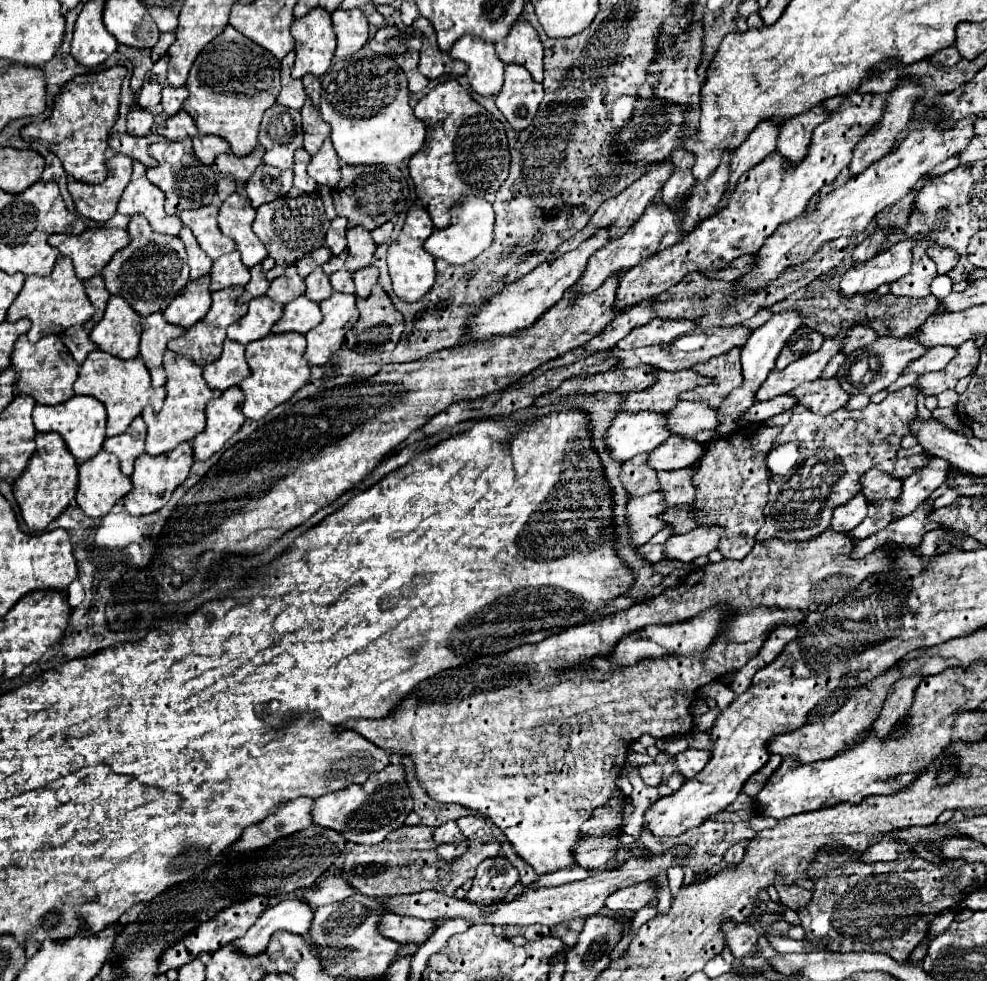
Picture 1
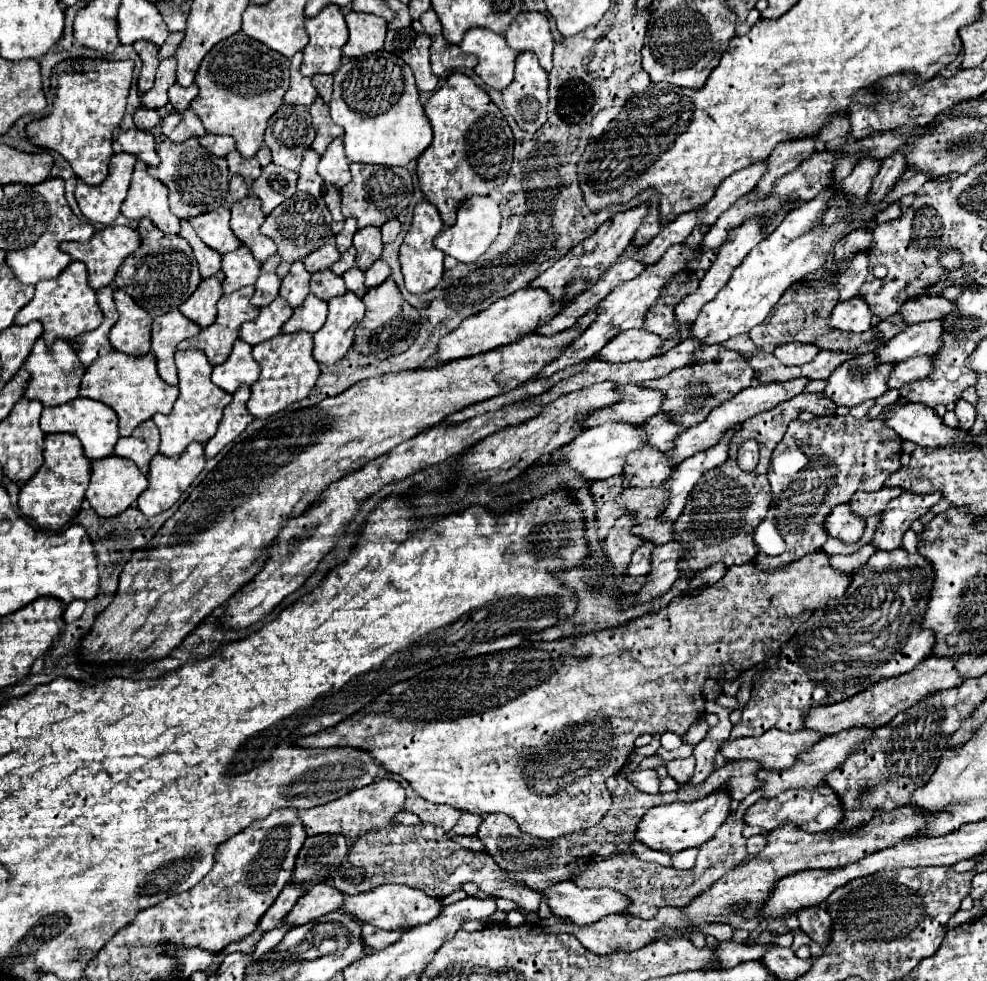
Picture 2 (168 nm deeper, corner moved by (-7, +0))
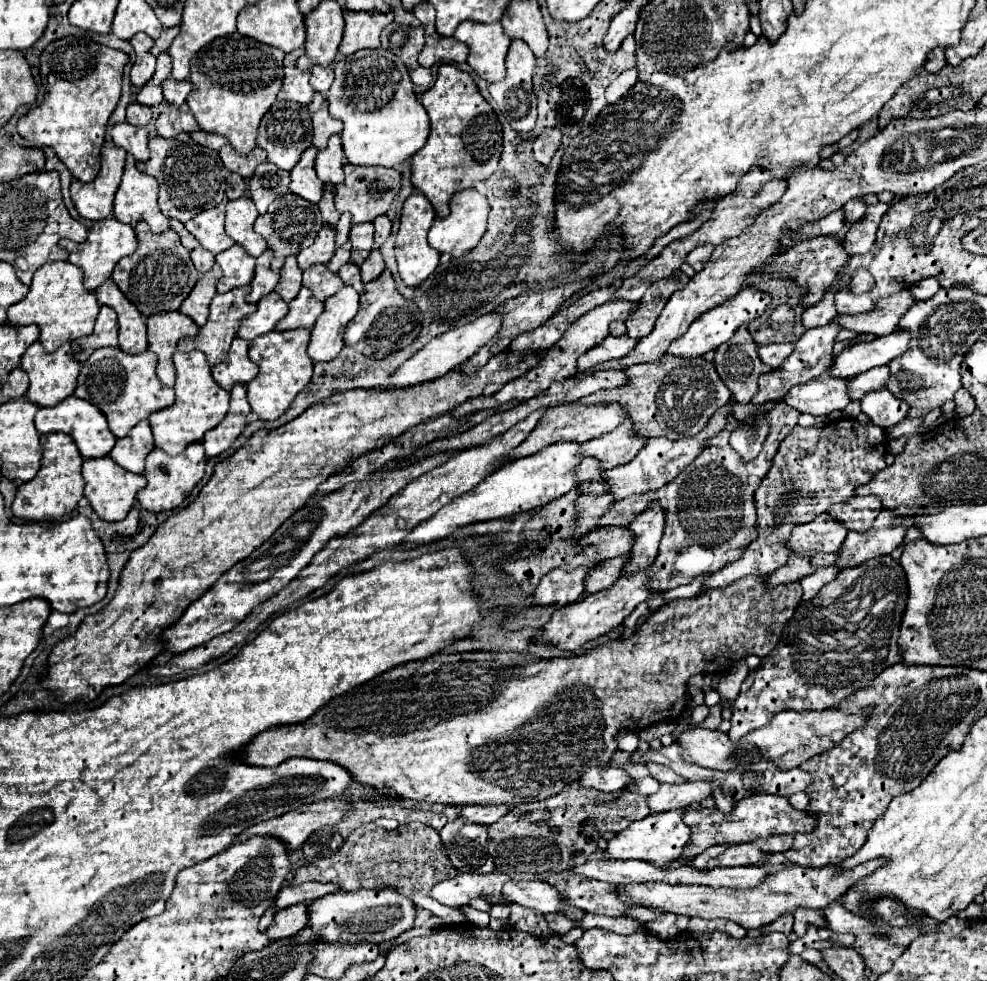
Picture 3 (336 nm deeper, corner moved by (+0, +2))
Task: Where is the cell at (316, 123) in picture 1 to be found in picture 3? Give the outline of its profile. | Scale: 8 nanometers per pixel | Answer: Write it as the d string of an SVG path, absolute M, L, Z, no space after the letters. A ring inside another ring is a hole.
M319 92L313 96L313 102L309 104L309 114L311 114L311 120L313 120L313 130L315 130L313 146L323 150L329 136L339 134L343 124L341 124L341 120L331 118L331 114L327 110L327 100Z

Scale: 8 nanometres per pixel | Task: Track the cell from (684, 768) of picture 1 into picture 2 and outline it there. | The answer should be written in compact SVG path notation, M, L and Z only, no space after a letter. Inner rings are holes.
M694 756L690 758L676 758L676 760L670 760L666 764L668 768L668 774L676 780L676 782L688 782L694 774Z

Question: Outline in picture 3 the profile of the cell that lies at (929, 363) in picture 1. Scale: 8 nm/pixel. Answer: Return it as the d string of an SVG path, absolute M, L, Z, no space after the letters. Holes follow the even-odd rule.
M887 366L863 372L863 374L849 380L849 398L851 400L861 400L865 392L885 386L885 380L889 380L889 368Z

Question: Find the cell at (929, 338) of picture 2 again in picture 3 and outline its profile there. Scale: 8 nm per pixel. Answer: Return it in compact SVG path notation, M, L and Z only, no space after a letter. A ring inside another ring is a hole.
M893 332L885 338L875 338L871 342L857 342L845 348L833 358L829 374L835 378L853 378L877 366L889 364L893 358L905 354L909 348L909 332Z

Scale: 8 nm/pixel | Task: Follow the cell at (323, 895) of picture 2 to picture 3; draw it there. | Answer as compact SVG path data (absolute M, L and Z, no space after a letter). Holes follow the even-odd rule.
M295 904L293 908L277 910L273 924L267 928L269 940L283 940L283 938L291 938L299 934L307 926L305 906L309 904Z

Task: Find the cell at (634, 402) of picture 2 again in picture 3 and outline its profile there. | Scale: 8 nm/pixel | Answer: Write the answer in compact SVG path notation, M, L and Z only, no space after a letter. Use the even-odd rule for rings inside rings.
M565 404L565 408L551 408L547 410L541 420L537 422L537 428L533 428L533 432L529 434L529 440L525 440L525 444L521 444L521 448L515 448L513 452L509 452L505 456L505 462L513 462L525 456L533 456L537 452L541 452L543 448L547 448L549 444L555 444L559 440L571 440L571 442L587 442L593 436L601 436L613 428L617 428L617 424L621 424L627 416L621 414L621 408L617 406L609 406L605 408L603 404L595 404L585 408L581 404L581 408L577 408L577 404Z

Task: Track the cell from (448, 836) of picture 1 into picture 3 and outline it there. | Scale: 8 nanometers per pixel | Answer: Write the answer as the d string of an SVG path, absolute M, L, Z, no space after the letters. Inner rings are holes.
M499 804L499 806L465 806L461 812L461 818L475 822L475 824L493 824L497 822L501 816L505 816L511 810L511 806L507 804Z

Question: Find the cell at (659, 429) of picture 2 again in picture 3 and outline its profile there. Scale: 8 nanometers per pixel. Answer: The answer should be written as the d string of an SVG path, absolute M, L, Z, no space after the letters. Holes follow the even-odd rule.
M625 420L615 430L581 444L579 456L597 458L601 462L601 468L609 470L617 464L633 460L633 456L637 456L637 452L645 446L645 442L647 440L637 440L637 436L633 436L631 424L629 420Z

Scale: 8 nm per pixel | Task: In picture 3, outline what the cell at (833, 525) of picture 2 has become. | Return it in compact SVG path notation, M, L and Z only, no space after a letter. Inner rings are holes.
M817 516L809 524L793 528L789 538L789 550L799 556L815 556L817 552L837 552L845 542L845 528L833 524L829 516Z

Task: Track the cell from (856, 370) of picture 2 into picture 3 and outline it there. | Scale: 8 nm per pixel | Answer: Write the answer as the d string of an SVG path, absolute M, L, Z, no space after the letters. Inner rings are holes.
M825 370L819 378L813 378L807 384L793 386L783 400L801 414L827 416L835 410L843 410L849 404L847 382L849 380L837 380L829 376L829 372Z

